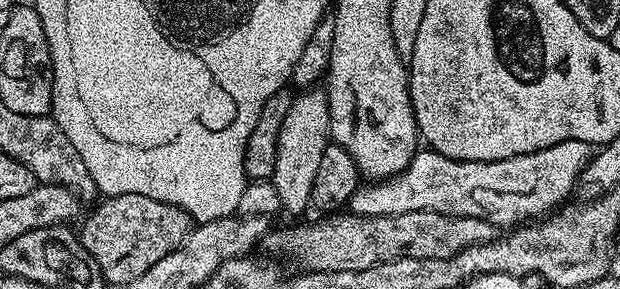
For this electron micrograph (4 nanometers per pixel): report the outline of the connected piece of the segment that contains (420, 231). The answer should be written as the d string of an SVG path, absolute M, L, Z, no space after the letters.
M405 211L405 215L331 215L312 225L295 225L292 229L268 232L262 238L261 249L272 258L288 257L296 261L303 271L365 271L365 267L377 267L377 263L389 263L393 259L449 259L465 247L492 241L497 236L496 226L476 217L450 217L433 211Z

